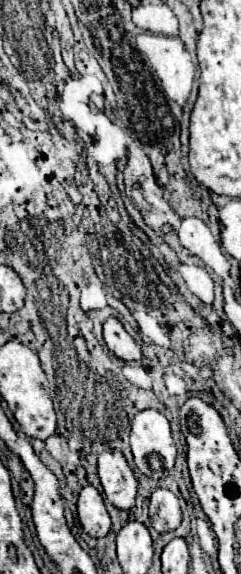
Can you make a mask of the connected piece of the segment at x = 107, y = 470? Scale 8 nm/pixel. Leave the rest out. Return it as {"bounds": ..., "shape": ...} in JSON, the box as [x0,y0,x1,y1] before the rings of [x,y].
{"bounds":[98,449,138,509],"shape":[[[106,449],[98,455],[98,475],[104,493],[114,507],[130,509],[134,505],[138,481],[120,451]]]}

